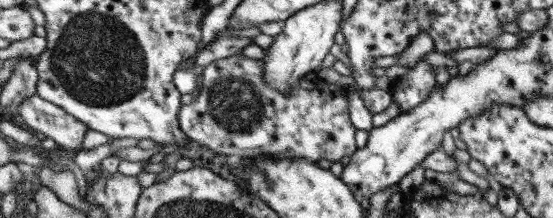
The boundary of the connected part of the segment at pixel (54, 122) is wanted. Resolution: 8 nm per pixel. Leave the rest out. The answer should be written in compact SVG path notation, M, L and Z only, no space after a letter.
M36 94L22 102L18 107L23 121L32 130L50 137L58 145L54 151L46 151L40 145L34 145L32 151L41 158L55 160L63 156L65 159L75 159L75 153L82 149L88 125L82 120L70 115L62 107Z

